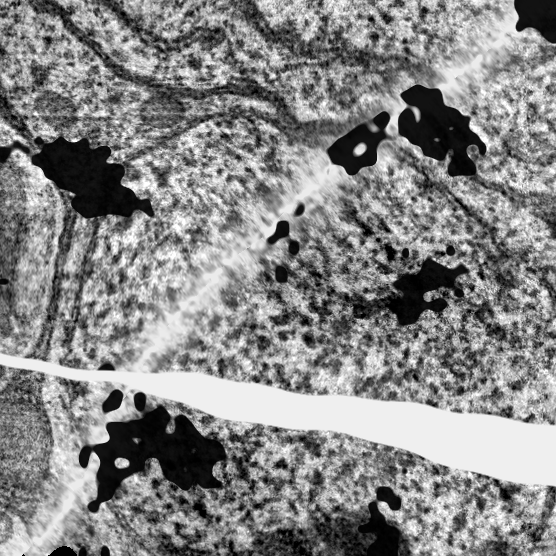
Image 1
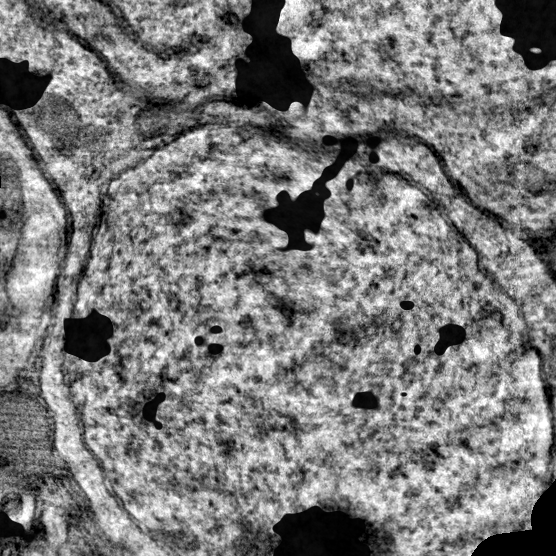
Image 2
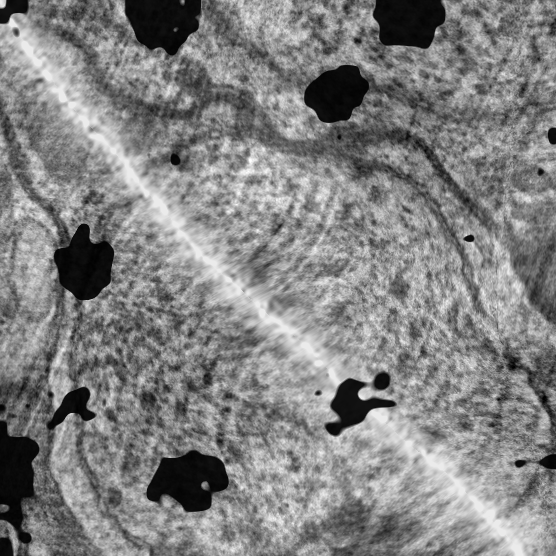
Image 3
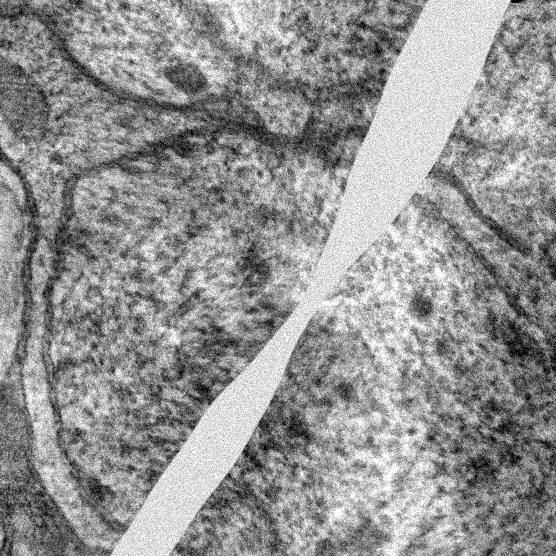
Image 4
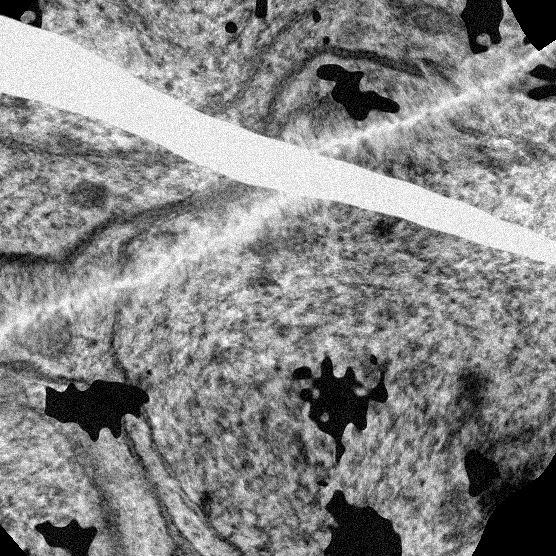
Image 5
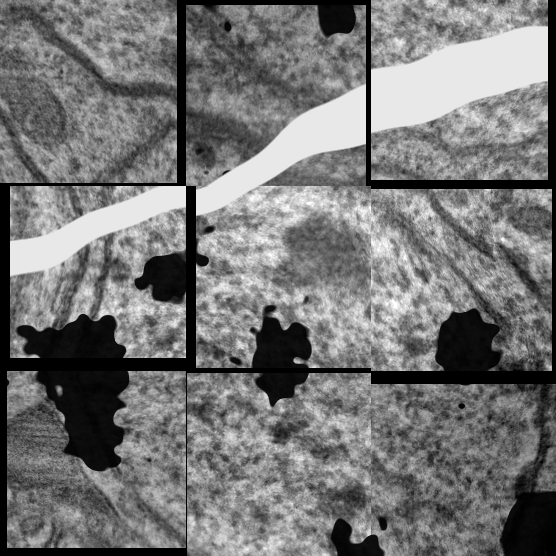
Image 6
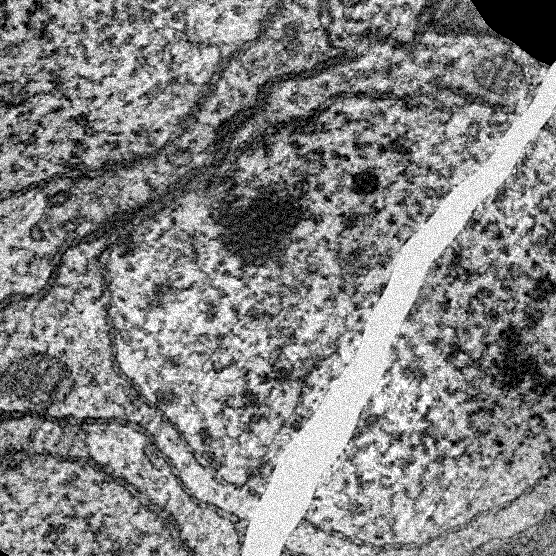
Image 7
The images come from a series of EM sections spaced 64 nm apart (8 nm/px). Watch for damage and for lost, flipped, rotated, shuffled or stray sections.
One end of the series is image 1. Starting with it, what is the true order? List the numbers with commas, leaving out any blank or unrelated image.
1, 2, 3, 4, 5, 6, 7

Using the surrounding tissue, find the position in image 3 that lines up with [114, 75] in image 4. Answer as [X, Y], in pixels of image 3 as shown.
[132, 90]

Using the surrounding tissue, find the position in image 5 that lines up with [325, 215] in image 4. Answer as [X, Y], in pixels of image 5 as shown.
[296, 220]

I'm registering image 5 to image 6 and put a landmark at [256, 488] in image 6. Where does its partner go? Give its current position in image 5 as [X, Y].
[392, 480]

